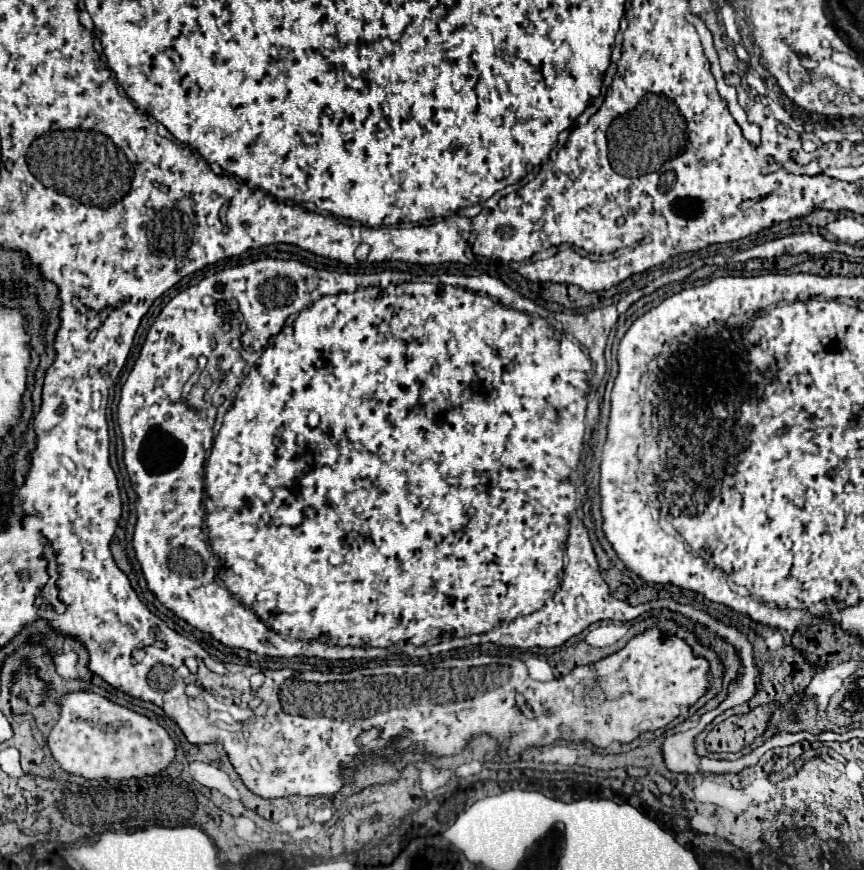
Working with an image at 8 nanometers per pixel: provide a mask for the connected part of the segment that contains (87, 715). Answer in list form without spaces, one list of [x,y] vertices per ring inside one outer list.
[[[75,690],[59,700],[59,720],[49,732],[47,746],[65,772],[89,780],[151,776],[175,758],[175,742],[161,724],[91,690]]]

